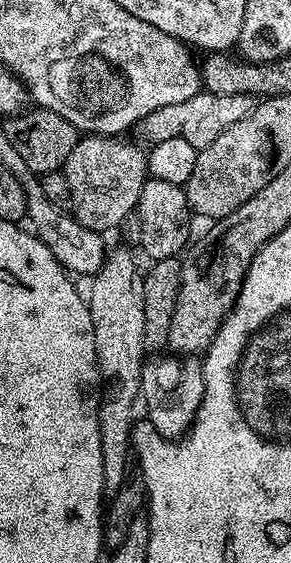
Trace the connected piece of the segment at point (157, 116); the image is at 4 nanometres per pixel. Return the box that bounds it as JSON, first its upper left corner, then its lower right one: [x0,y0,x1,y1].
[139,90,254,149]

